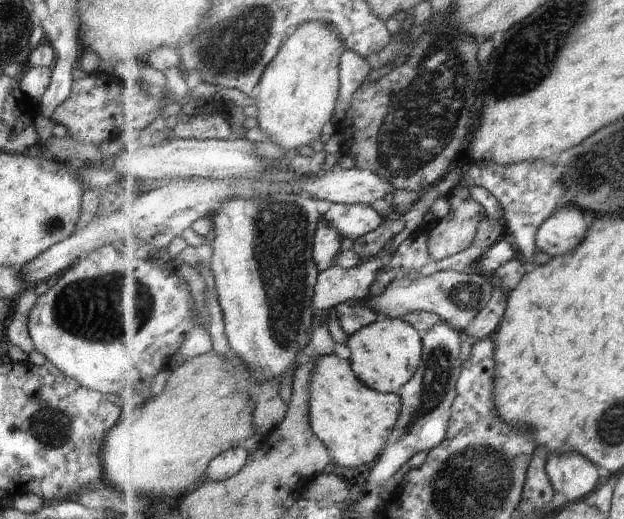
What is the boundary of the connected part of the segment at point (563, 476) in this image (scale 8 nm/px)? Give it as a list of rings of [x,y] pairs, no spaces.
[[[577,452],[550,454],[547,475],[557,492],[565,496],[567,503],[586,498],[593,493],[599,482],[597,466]]]

